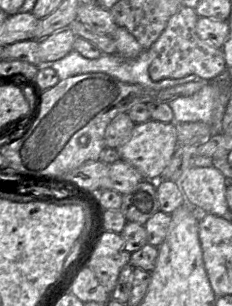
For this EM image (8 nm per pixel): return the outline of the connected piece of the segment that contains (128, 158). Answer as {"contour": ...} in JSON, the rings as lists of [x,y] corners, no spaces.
{"contour":[[[150,119],[144,123],[135,124],[129,140],[116,149],[120,159],[133,165],[144,179],[157,181],[161,178],[177,146],[176,123],[164,123]]]}

